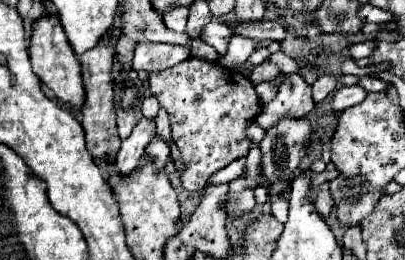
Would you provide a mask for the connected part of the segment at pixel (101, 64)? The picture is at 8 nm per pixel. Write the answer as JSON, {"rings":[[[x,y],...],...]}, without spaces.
{"rings":[[[107,37],[101,39],[97,47],[87,51],[81,59],[81,71],[83,71],[83,87],[85,87],[85,103],[83,103],[83,129],[85,129],[85,141],[87,149],[95,159],[113,161],[121,139],[117,135],[115,125],[115,105],[113,105],[113,81],[111,81],[111,65],[113,65],[113,53],[111,47],[107,47]]]}

